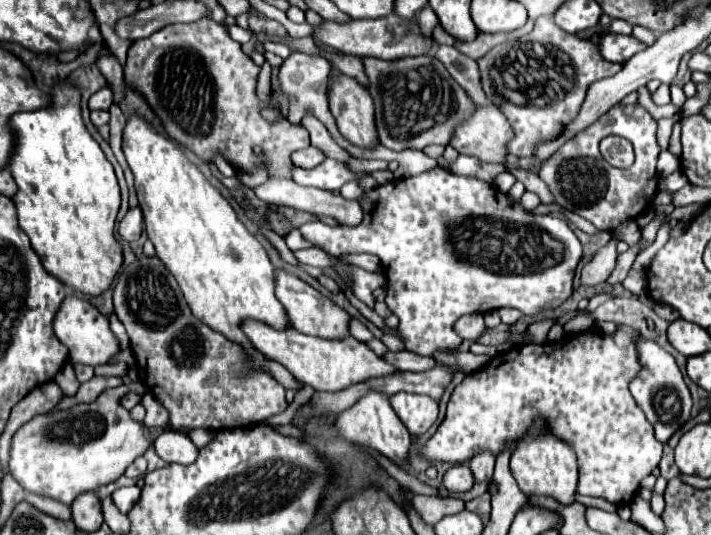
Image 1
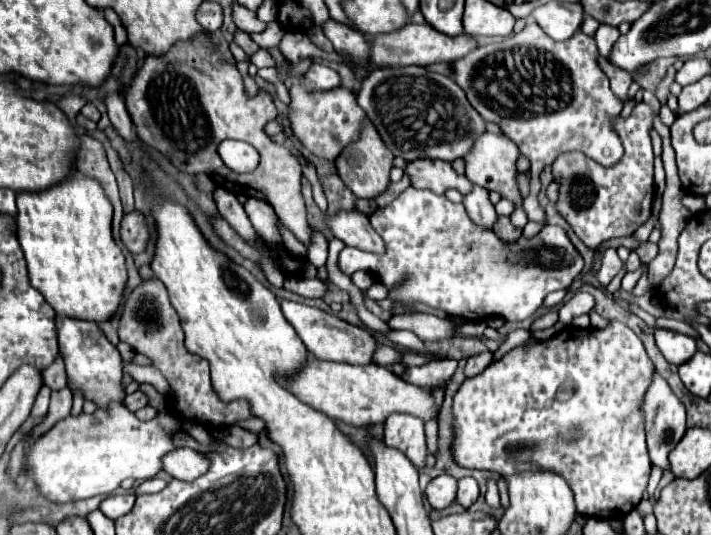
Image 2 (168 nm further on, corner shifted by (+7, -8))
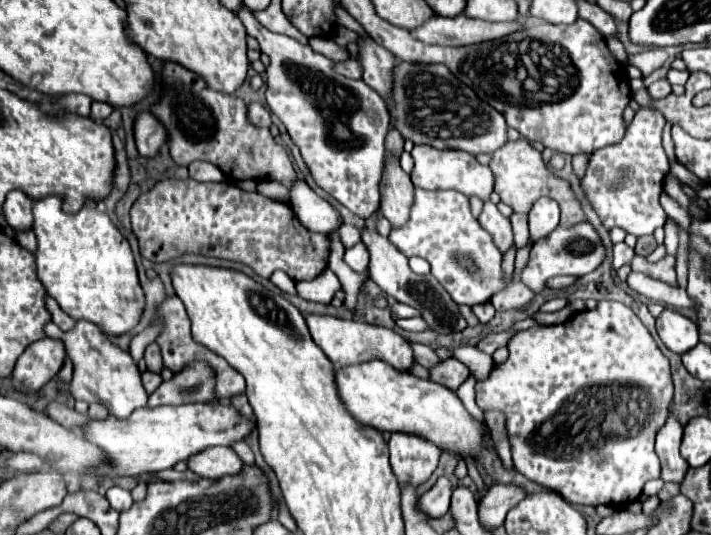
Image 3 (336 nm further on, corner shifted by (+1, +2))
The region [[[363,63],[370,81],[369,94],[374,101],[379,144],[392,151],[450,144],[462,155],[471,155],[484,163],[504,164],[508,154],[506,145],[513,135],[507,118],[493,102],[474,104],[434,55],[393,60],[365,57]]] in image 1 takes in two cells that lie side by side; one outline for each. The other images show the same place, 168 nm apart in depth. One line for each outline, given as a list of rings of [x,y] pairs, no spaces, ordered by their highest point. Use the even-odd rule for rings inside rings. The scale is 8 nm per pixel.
[[[434,55],[393,60],[365,57],[363,63],[374,101],[379,144],[387,149],[405,151],[422,150],[431,144],[446,146],[457,124],[471,116],[474,102]]]
[[[474,104],[471,116],[457,124],[450,137],[450,145],[462,155],[471,155],[484,163],[504,164],[508,154],[506,145],[513,135],[496,105]]]

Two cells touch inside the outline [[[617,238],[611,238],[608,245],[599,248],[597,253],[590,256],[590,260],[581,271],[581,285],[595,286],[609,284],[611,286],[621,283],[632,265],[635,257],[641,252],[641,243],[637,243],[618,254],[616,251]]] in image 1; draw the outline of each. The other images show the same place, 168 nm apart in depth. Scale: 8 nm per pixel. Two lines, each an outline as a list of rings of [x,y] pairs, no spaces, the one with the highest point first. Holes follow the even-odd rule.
[[[611,238],[608,245],[599,248],[597,253],[590,256],[590,260],[581,271],[581,285],[595,286],[606,284],[606,279],[612,274],[618,253],[616,251],[617,238]]]
[[[637,243],[627,249],[627,251],[618,254],[618,259],[616,260],[616,264],[612,274],[609,275],[609,278],[606,279],[606,284],[611,286],[616,285],[617,283],[621,283],[629,270],[632,269],[632,265],[635,263],[635,257],[639,255],[641,252],[641,243]]]

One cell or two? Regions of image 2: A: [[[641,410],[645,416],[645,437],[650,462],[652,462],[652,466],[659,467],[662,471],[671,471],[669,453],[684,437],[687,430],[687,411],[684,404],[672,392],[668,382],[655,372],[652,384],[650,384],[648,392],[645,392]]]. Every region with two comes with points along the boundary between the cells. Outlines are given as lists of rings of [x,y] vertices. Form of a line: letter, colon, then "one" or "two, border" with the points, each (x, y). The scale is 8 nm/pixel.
A: one

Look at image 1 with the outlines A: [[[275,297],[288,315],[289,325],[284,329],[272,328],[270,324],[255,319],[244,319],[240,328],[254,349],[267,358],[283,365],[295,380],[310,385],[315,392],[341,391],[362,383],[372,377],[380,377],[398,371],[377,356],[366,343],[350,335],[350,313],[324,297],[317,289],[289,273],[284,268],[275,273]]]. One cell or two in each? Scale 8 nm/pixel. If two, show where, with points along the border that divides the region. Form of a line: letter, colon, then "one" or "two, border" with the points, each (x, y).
A: two, border (289, 324), (306, 334), (326, 338), (340, 338), (349, 334)

